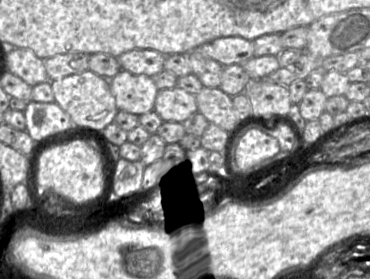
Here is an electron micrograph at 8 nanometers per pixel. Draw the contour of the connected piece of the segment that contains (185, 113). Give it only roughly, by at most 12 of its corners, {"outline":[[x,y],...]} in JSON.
{"outline":[[178,87],[158,90],[154,111],[183,123],[197,112],[196,97]]}

